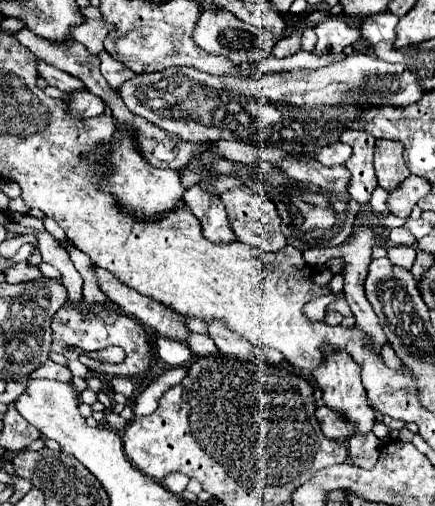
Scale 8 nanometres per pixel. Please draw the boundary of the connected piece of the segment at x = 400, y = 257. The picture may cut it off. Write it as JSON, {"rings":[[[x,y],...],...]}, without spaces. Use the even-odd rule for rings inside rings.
{"rings":[[[398,245],[398,247],[390,247],[388,249],[388,257],[394,265],[398,267],[404,267],[404,269],[410,269],[414,265],[414,259],[416,259],[416,251],[414,247],[406,247],[406,245]]]}

